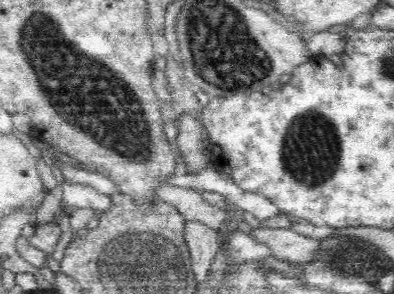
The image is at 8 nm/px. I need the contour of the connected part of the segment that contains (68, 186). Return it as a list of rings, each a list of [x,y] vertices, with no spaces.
[[[64,179],[62,183],[63,195],[61,201],[61,210],[66,213],[72,213],[76,209],[100,209],[104,211],[112,207],[110,196],[98,192],[90,185],[75,183],[72,184]]]

